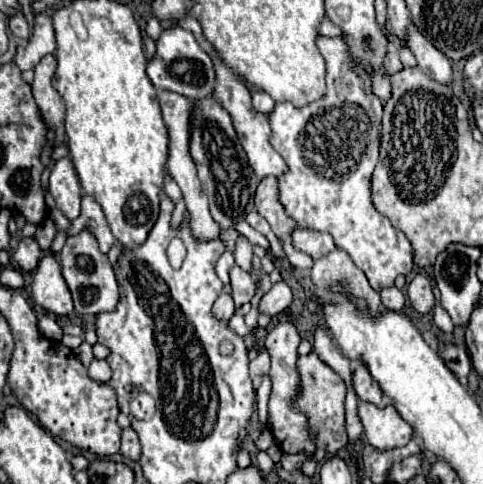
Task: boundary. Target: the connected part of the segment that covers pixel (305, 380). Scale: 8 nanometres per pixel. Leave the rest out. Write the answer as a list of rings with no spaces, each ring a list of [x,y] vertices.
[[[315,352],[301,356],[299,362],[301,374],[301,394],[297,398],[297,408],[307,414],[309,430],[315,434],[315,440],[329,454],[337,454],[347,446],[347,430],[345,430],[345,392],[347,386],[343,378],[331,370]]]

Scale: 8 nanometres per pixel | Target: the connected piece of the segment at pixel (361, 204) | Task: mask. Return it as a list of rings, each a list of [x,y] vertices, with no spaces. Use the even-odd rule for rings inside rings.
[[[319,38],[319,48],[339,46],[339,56],[325,56],[327,62],[327,96],[319,102],[313,102],[303,108],[295,108],[291,102],[281,102],[275,106],[269,116],[273,138],[273,148],[283,156],[289,166],[289,172],[279,176],[279,198],[287,214],[297,222],[299,228],[315,228],[329,232],[335,238],[335,246],[345,250],[353,262],[367,274],[369,284],[375,290],[393,286],[395,278],[413,268],[413,248],[405,234],[391,226],[391,222],[379,214],[371,202],[371,174],[379,160],[379,136],[381,136],[381,118],[383,104],[371,92],[369,74],[357,66],[341,38]]]

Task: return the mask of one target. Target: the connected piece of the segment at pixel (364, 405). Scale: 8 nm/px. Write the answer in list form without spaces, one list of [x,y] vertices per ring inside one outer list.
[[[359,402],[357,416],[363,424],[365,444],[371,444],[381,452],[401,448],[411,440],[413,428],[399,416],[393,406],[377,408],[369,402]]]

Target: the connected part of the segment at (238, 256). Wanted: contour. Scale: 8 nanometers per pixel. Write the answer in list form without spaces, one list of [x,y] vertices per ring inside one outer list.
[[[239,236],[239,238],[237,238],[237,242],[235,242],[234,258],[238,266],[248,272],[251,272],[253,244],[251,244],[247,238],[243,238],[243,236]]]

